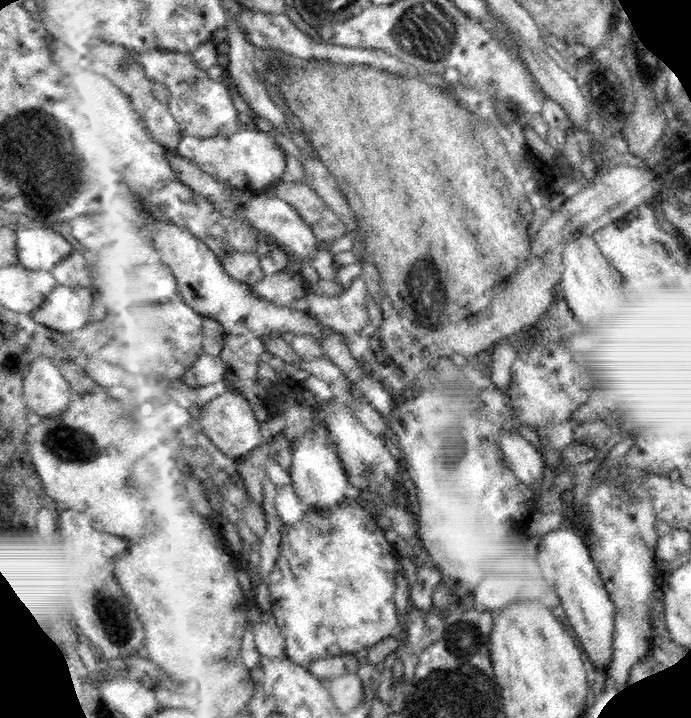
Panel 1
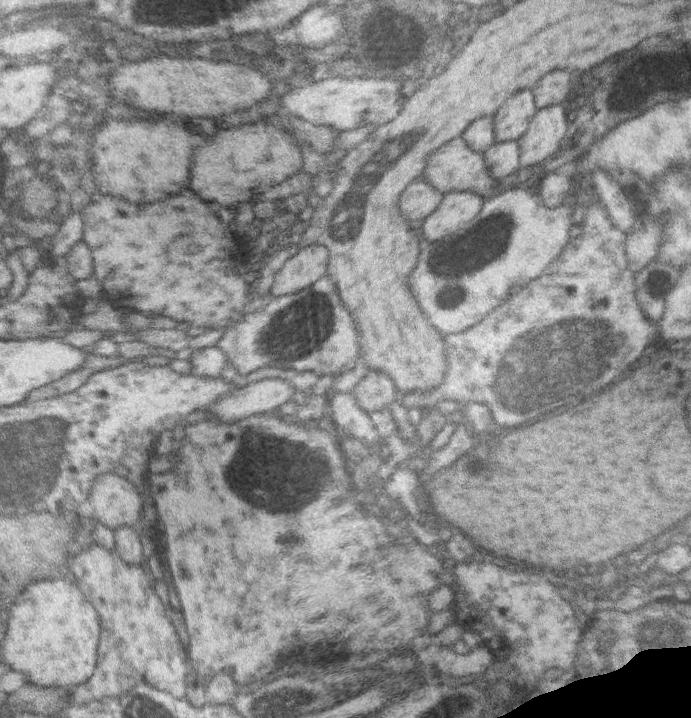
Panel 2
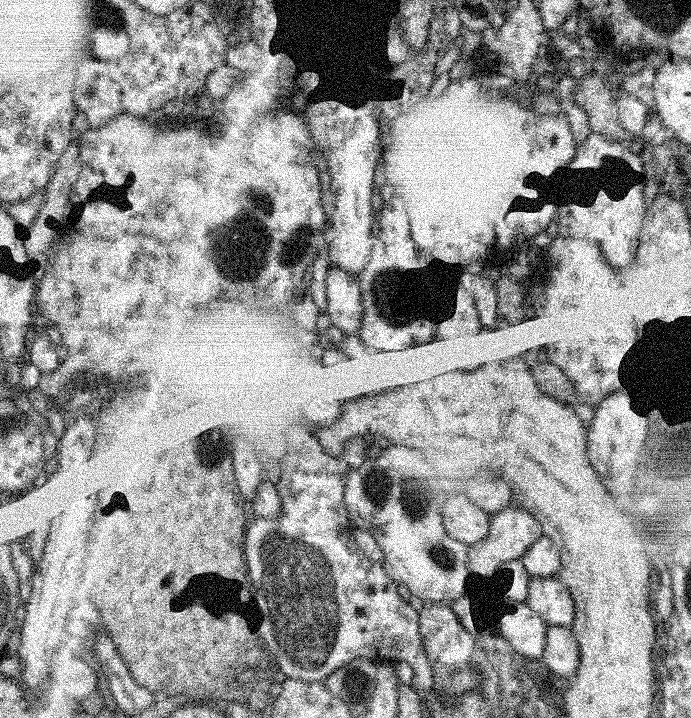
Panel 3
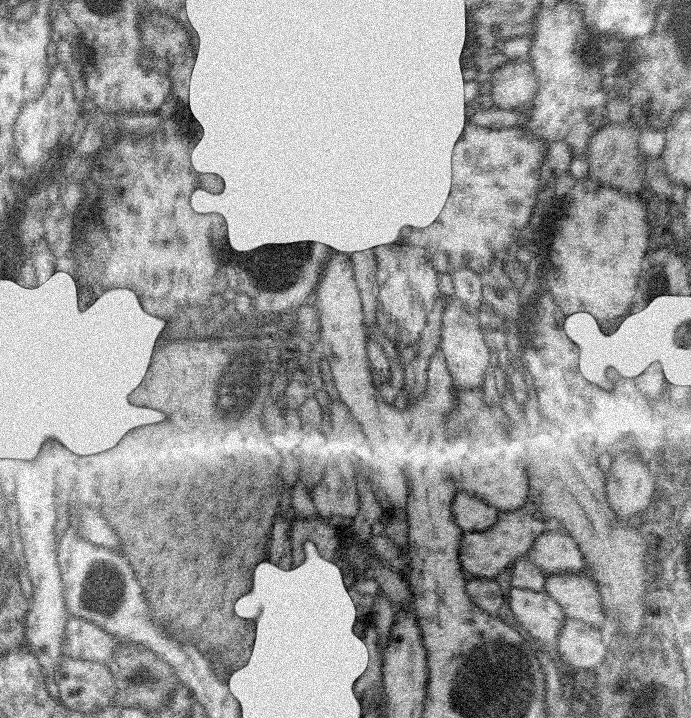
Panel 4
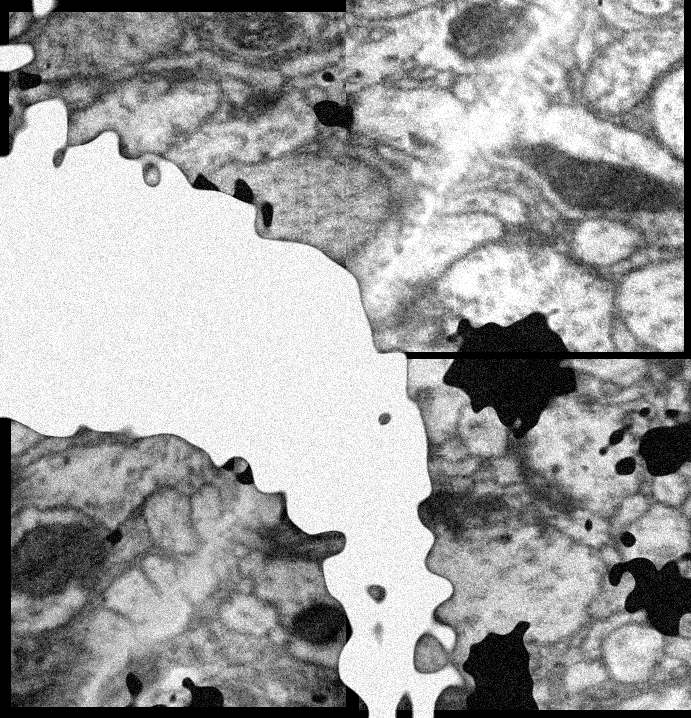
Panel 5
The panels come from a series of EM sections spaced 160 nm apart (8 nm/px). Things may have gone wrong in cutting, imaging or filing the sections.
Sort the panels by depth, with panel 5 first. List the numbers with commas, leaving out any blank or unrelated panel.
5, 1, 4, 3, 2

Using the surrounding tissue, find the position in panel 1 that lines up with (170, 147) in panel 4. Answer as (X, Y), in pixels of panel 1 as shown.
(592, 424)

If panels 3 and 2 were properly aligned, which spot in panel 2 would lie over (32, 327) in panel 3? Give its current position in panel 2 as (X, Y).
(424, 647)

